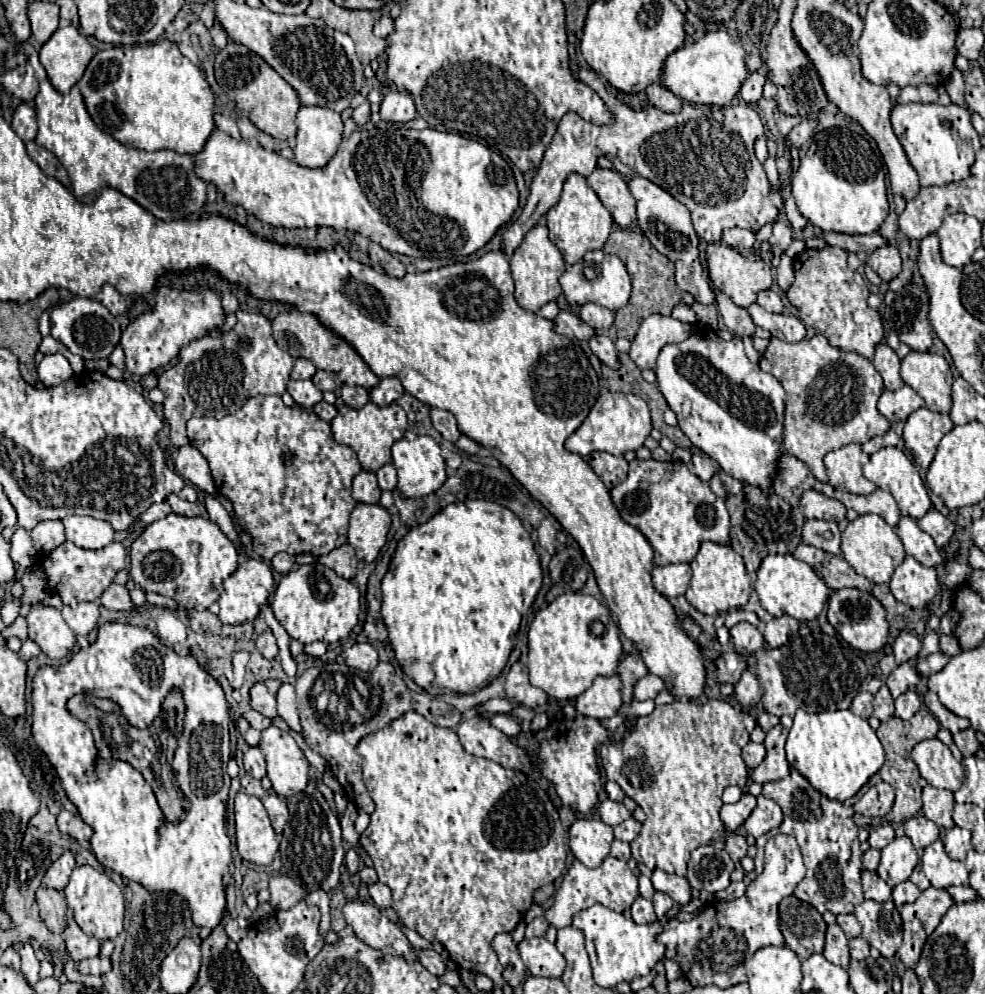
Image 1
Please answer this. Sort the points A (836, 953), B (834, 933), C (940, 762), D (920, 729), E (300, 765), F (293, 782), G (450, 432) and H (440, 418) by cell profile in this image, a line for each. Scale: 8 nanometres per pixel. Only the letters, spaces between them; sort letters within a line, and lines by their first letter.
A B
C
D
E F
G H

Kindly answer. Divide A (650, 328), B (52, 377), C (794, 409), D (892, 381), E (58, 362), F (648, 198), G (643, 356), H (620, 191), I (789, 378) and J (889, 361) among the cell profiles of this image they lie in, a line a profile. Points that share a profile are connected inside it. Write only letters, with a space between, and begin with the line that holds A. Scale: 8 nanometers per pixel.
A G
B E
C I
D J
F
H

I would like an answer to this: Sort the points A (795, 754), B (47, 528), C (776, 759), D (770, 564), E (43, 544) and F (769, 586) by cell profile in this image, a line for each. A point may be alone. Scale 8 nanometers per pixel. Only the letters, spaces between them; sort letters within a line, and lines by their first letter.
A
B E
C
D F

